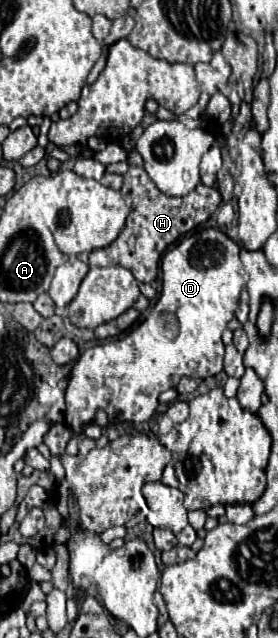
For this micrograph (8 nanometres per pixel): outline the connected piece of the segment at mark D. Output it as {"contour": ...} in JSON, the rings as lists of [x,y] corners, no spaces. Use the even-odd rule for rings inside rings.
{"contour":[[[206,228],[196,236],[186,236],[174,244],[162,258],[162,294],[150,314],[126,336],[96,344],[80,354],[70,370],[70,382],[66,388],[66,424],[86,426],[96,420],[96,412],[104,410],[112,424],[120,422],[146,422],[158,408],[160,392],[176,388],[182,376],[210,378],[222,372],[224,344],[222,330],[234,318],[240,292],[244,286],[240,248],[218,228]]]}

